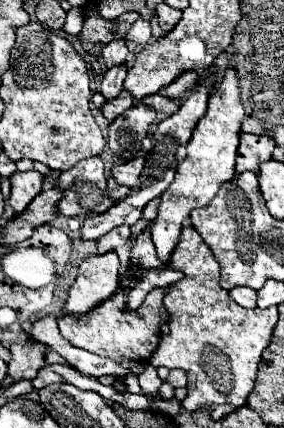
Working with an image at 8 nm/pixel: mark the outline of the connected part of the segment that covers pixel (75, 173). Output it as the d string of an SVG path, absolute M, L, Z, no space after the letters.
M100 157L82 159L70 171L60 173L58 187L66 191L64 199L58 203L58 211L66 217L104 213L114 205L106 195L104 163Z

